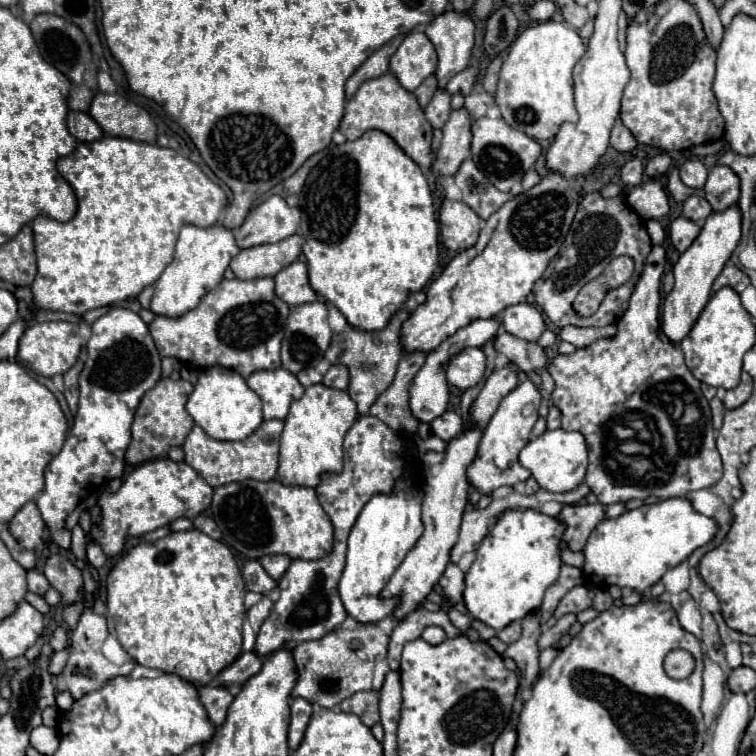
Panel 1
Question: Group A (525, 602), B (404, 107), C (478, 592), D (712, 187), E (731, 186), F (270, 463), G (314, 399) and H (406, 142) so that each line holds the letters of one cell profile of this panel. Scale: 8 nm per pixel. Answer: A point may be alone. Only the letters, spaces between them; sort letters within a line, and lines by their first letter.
A C
B H
D E
F
G

